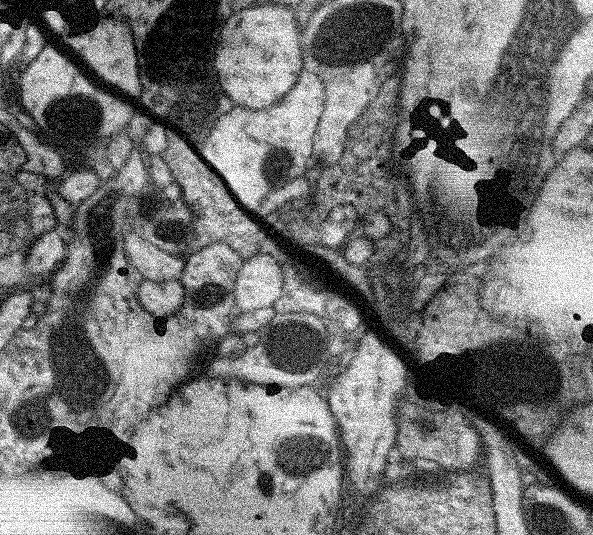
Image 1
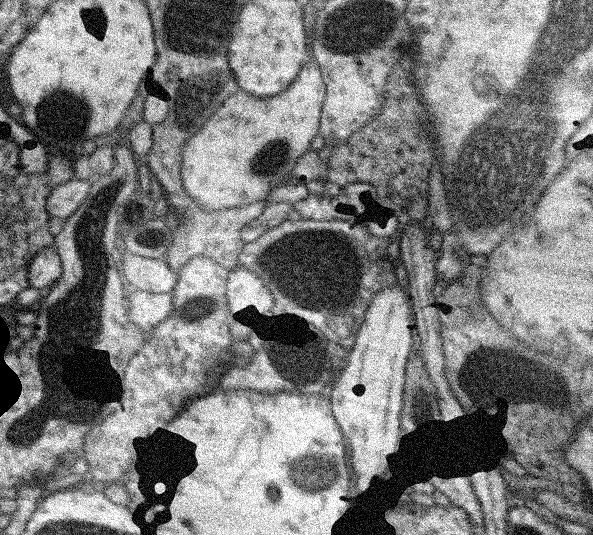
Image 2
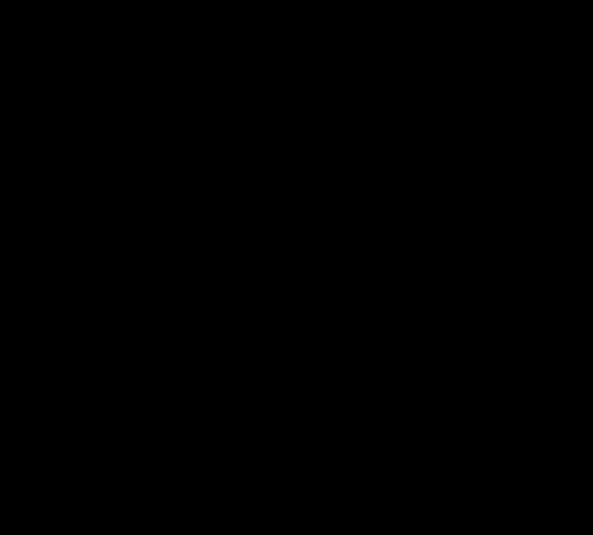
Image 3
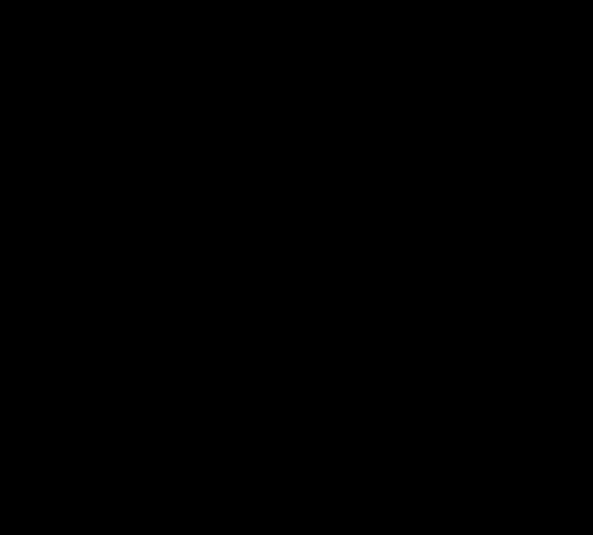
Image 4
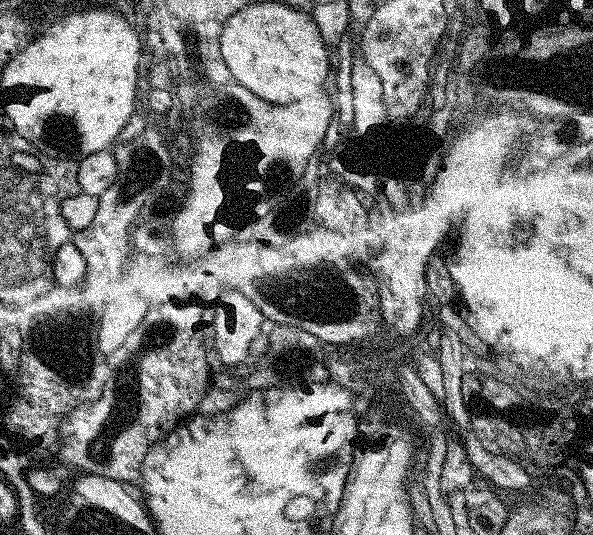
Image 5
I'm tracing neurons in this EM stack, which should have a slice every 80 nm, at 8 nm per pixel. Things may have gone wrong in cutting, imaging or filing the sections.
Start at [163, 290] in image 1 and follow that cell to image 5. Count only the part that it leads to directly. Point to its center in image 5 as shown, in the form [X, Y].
[123, 315]

